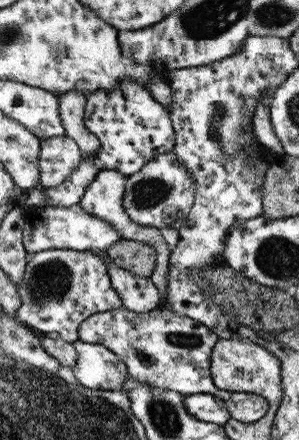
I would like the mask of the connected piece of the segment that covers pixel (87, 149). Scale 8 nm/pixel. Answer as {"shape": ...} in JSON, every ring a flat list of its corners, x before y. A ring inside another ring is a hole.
{"shape":[[69,91,59,95,59,101,65,135,76,141,83,157,96,155,100,149,100,142,91,130,87,129,84,119,87,97,79,91]]}

